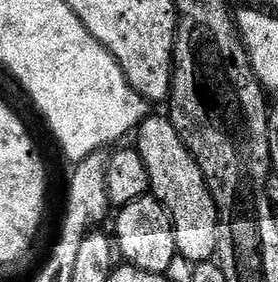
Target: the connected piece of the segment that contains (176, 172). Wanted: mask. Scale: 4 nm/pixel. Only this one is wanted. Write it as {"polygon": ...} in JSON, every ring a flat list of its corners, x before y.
{"polygon":[[168,116,146,117,136,130,136,137,135,148,147,169,152,196,171,215,178,254,189,261,210,260,217,252,217,204,196,159,189,154]]}

